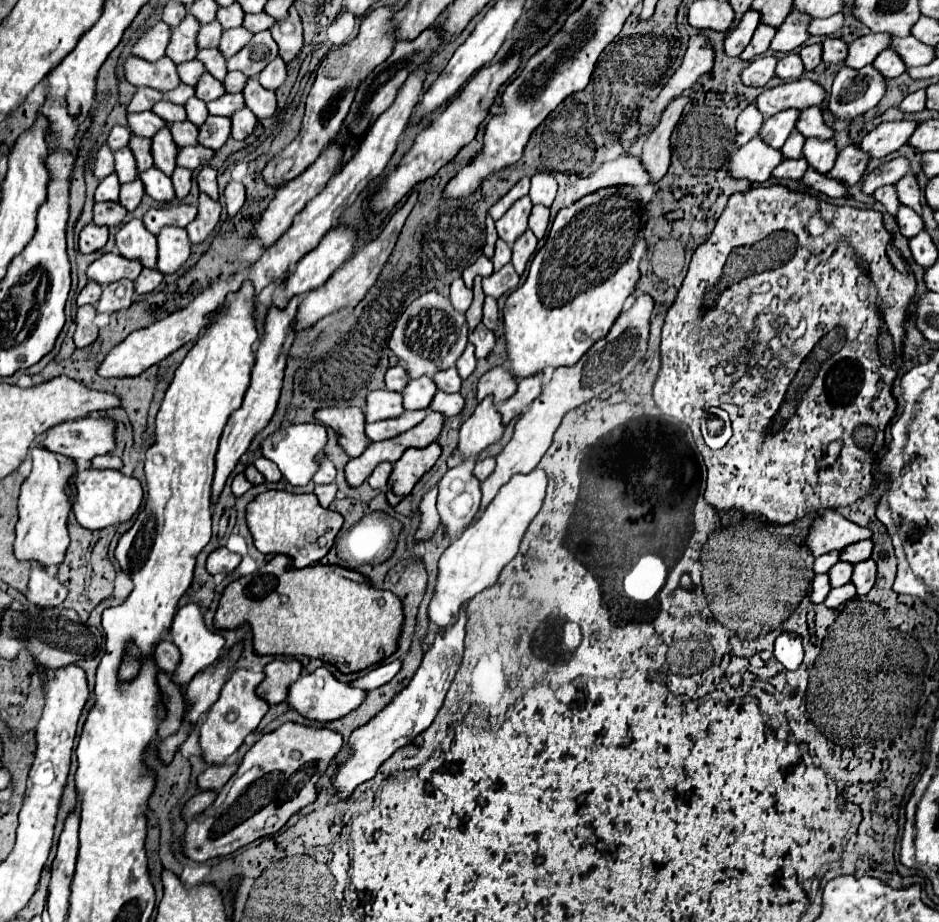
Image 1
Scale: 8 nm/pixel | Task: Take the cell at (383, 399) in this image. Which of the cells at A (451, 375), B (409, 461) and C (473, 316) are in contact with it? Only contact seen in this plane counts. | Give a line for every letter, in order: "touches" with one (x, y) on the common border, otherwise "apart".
A: apart
B: apart
C: apart

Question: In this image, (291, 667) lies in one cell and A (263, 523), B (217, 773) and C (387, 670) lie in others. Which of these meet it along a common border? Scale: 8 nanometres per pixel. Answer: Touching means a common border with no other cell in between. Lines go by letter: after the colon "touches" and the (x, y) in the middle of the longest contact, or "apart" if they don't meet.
A: apart
B: apart
C: apart

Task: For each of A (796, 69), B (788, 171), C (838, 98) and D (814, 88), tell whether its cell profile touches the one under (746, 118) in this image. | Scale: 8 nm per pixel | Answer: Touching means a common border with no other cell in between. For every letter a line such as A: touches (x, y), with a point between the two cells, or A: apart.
A: apart
B: apart
C: apart
D: touches (760, 110)

